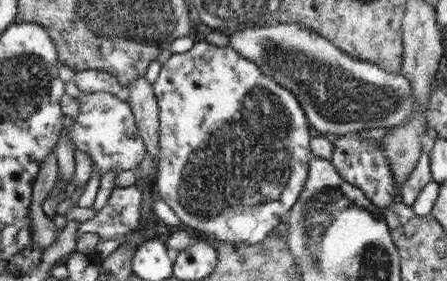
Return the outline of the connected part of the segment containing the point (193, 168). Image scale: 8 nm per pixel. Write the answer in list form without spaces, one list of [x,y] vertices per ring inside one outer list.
[[[205,39],[186,51],[186,53],[173,54],[161,68],[160,73],[153,83],[153,90],[157,95],[157,102],[160,109],[160,153],[158,153],[158,166],[152,176],[153,190],[156,195],[165,201],[174,213],[179,217],[181,223],[188,227],[204,231],[210,237],[220,239],[222,242],[236,241],[246,244],[257,244],[265,239],[274,228],[282,221],[285,221],[293,205],[301,197],[306,183],[308,173],[308,161],[312,159],[310,146],[310,131],[308,131],[308,116],[300,104],[297,95],[274,82],[274,79],[262,71],[257,63],[246,59],[236,50],[228,47],[217,47],[211,45]]]

